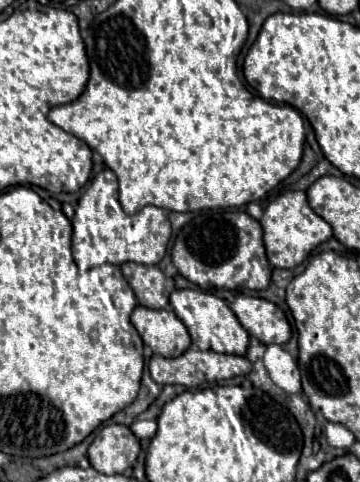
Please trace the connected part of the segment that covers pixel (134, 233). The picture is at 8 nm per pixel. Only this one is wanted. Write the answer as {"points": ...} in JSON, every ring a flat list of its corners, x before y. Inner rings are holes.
{"points":[[110,168,98,172,82,198,78,200,72,218,72,256,80,270,90,270,100,264,158,264,170,240,170,222,164,210,146,206,136,214,126,214,118,202,118,180]]}

